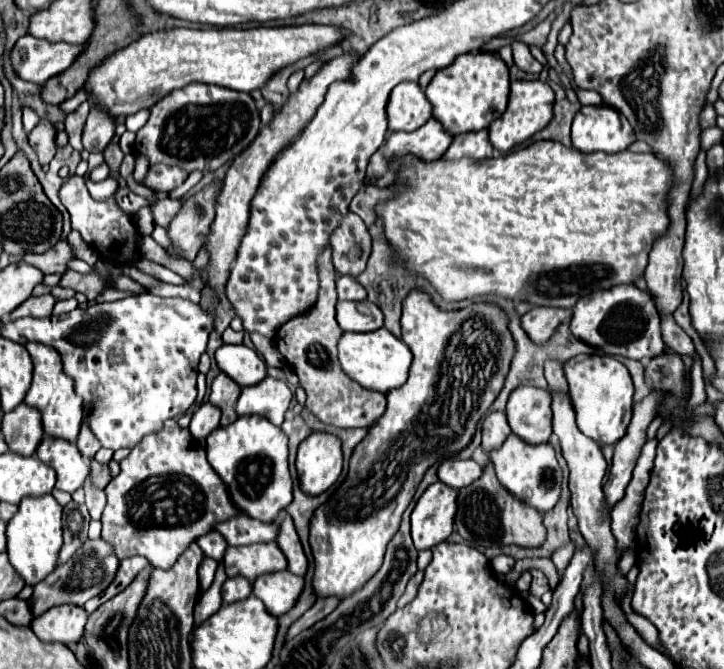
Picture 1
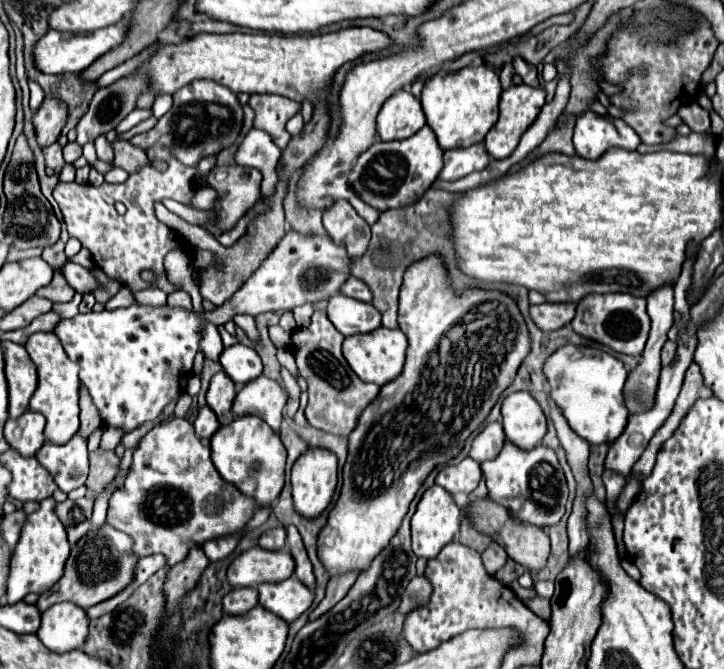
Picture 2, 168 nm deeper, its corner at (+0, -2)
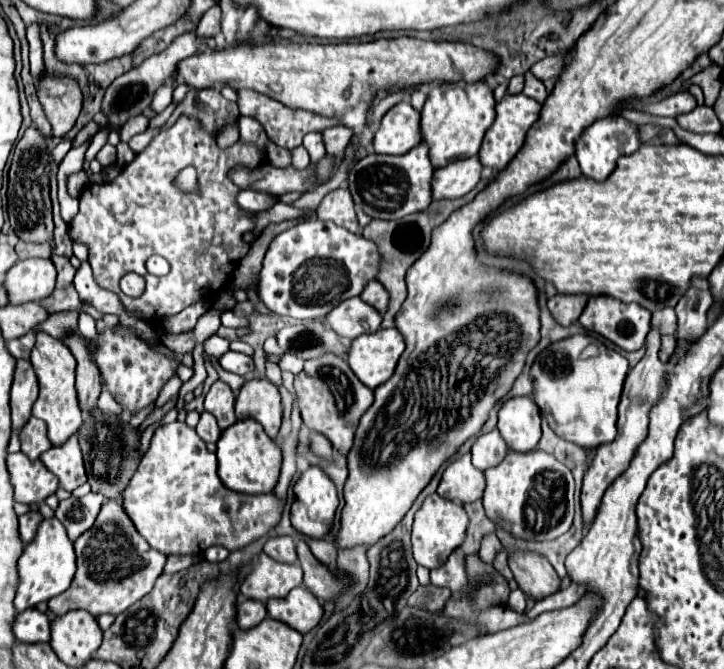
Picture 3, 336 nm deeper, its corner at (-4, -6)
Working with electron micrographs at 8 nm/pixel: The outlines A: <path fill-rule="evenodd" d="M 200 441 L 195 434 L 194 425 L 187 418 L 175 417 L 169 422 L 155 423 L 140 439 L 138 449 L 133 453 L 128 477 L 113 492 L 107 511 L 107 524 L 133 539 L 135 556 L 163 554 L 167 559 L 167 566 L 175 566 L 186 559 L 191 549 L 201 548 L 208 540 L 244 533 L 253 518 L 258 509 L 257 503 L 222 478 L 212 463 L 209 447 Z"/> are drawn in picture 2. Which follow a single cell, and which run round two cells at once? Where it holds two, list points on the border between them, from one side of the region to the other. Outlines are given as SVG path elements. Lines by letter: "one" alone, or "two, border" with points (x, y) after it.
A: one

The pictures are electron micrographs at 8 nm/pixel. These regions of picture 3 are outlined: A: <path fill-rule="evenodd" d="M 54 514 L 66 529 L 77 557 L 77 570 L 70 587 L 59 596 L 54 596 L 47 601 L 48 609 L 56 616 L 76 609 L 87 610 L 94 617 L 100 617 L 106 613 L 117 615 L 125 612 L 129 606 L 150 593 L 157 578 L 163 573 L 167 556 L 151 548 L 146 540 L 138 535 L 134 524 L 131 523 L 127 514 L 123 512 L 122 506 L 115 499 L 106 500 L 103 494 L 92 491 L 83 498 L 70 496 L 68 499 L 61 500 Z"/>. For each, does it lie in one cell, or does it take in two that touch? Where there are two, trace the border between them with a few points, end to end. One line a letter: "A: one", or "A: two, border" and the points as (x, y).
A: two, border (106, 500), (101, 505), (92, 526), (86, 529), (73, 543)

